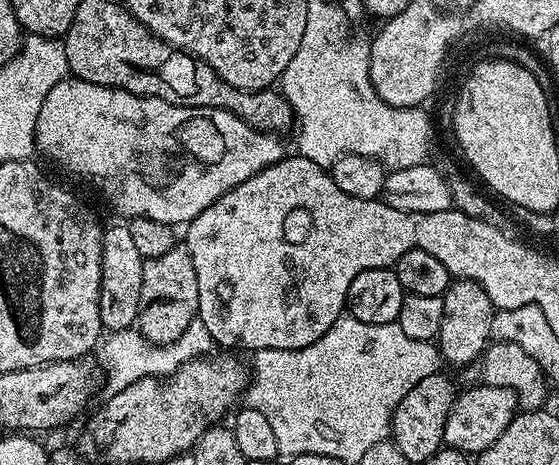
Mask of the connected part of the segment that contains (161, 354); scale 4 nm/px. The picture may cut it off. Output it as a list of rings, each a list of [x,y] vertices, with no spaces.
[[[198,319],[182,331],[182,335],[169,345],[155,345],[147,341],[135,328],[124,329],[121,333],[108,333],[104,345],[104,369],[108,372],[109,394],[130,387],[130,383],[138,383],[143,377],[159,377],[161,379],[173,374],[195,357],[211,354],[214,342],[206,327]]]

